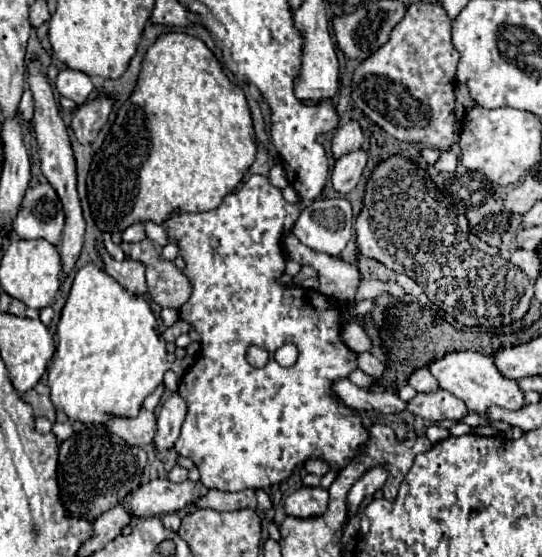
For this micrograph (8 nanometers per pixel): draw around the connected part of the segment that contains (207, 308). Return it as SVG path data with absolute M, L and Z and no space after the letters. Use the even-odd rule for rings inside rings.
M251 176L239 190L227 194L221 202L219 208L215 210L209 210L209 212L197 212L197 214L191 214L191 212L173 212L165 222L165 230L167 230L167 238L171 244L177 244L179 246L179 254L183 256L185 260L185 270L183 274L187 274L187 280L191 282L191 298L179 308L179 318L189 322L193 326L193 330L197 330L201 334L201 354L195 358L195 364L183 374L181 378L181 384L179 384L179 396L187 402L187 418L183 420L183 426L181 426L181 434L175 442L175 450L179 456L187 456L195 462L195 466L199 468L201 472L201 482L207 486L207 488L215 488L215 490L223 490L223 492L239 492L239 490L245 490L245 488L267 488L271 484L279 484L281 480L289 478L291 472L307 462L307 460L325 460L329 464L329 468L333 472L339 472L343 466L347 466L347 462L351 462L351 458L355 458L355 450L359 450L359 446L363 446L363 442L367 442L367 428L363 426L361 422L361 416L357 410L345 406L341 402L341 398L331 390L333 382L335 380L341 380L341 378L347 378L355 368L357 368L357 354L345 344L343 340L343 326L351 320L355 322L363 322L363 324L369 324L371 322L371 314L363 314L363 316L355 316L351 314L351 310L347 310L345 306L337 306L337 302L331 302L327 296L323 296L321 292L317 290L309 290L309 288L301 288L301 286L285 286L279 282L279 278L285 274L285 254L283 254L283 238L285 234L289 234L297 222L301 214L301 206L299 204L291 204L283 198L281 190L271 186L271 182L267 180L267 176ZM283 294L291 294L295 300L293 304L285 306L283 304ZM283 344L295 344L299 348L299 358L297 358L297 364L293 364L291 368L283 368L275 362L273 354L279 346ZM249 346L259 346L259 348L265 348L269 352L269 362L263 366L263 368L253 368L249 362L247 362L247 348Z

